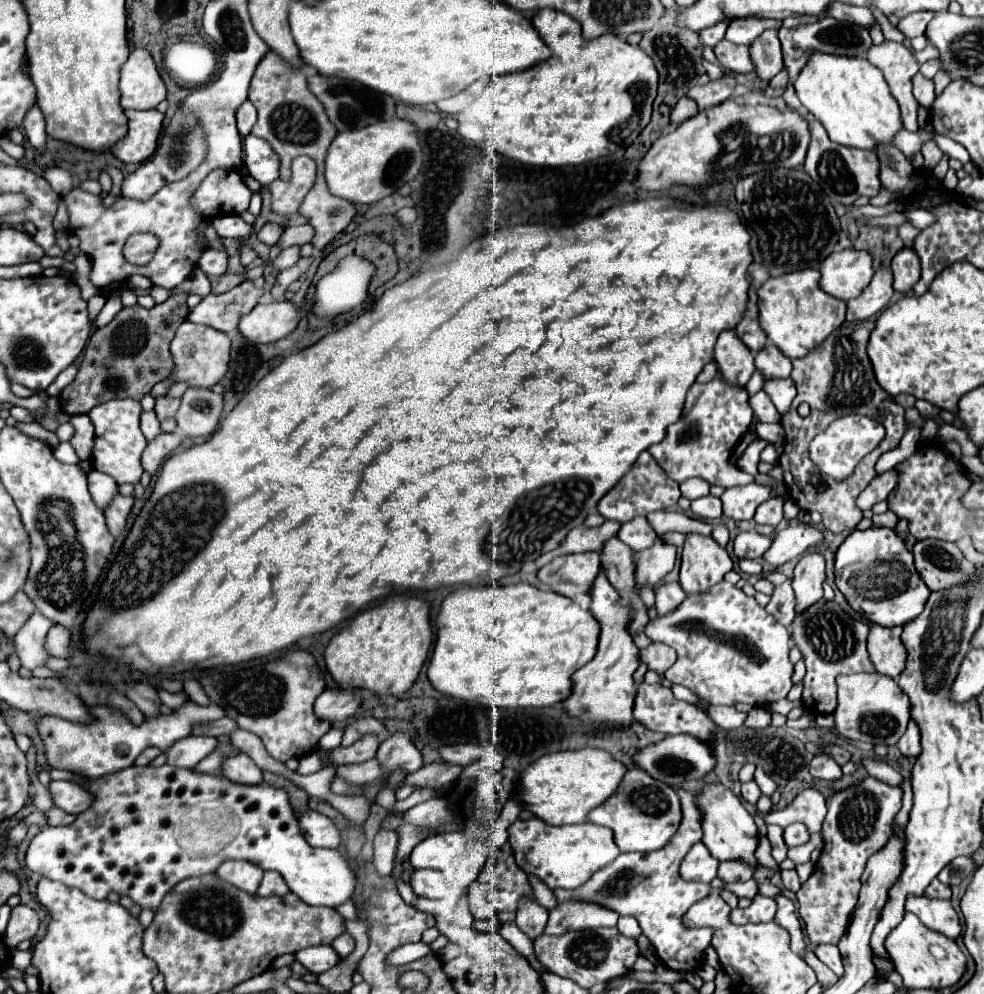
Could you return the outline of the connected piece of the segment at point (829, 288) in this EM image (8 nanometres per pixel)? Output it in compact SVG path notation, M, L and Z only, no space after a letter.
M835 251L821 263L821 289L847 301L857 297L869 285L873 273L873 255L869 251Z

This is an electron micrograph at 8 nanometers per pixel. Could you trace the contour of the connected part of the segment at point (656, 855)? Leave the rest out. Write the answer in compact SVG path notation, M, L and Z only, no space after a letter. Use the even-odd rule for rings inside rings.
M679 791L681 807L683 807L683 819L677 829L677 833L671 837L671 841L651 853L621 853L611 865L597 871L589 881L585 881L579 889L553 889L553 895L557 897L557 905L563 901L581 899L587 903L603 905L619 915L633 915L643 935L649 939L649 943L655 947L657 957L663 961L677 961L677 963L663 963L665 967L673 971L695 971L695 967L703 961L703 951L709 947L713 937L713 929L685 929L681 923L681 917L685 911L695 903L707 897L711 893L709 883L687 883L679 875L679 865L693 843L701 841L701 811L695 807L695 793Z

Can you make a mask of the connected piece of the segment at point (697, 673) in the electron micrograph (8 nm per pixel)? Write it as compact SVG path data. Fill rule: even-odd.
M719 581L719 585L713 585L707 593L687 595L679 609L651 619L645 627L645 635L653 643L665 643L677 651L677 661L665 671L665 679L693 689L699 697L711 701L713 705L735 705L737 701L747 705L771 705L773 701L785 699L793 687L789 631L779 625L775 617L771 617L753 597L735 589L727 581Z

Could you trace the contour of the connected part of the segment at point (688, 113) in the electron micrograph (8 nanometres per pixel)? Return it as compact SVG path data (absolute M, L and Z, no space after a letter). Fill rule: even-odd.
M683 97L683 99L677 101L675 109L671 111L671 125L677 127L677 125L681 125L683 121L687 121L687 117L693 117L695 113L697 113L697 105L695 105L695 101Z

